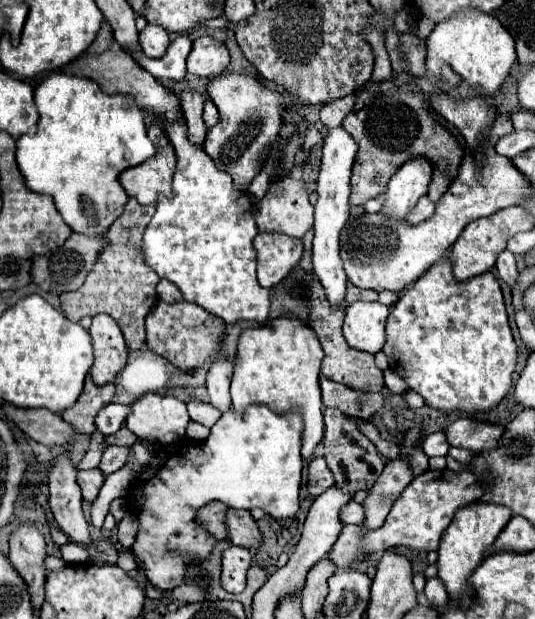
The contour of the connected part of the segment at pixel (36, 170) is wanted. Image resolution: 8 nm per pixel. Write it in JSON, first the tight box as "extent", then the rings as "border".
{"extent":[16,73,156,235],"border":[[[50,73],[36,87],[34,101],[40,113],[38,129],[34,135],[22,135],[18,139],[16,151],[18,167],[24,175],[24,181],[32,191],[52,195],[56,209],[64,217],[66,225],[70,225],[74,231],[88,235],[106,233],[114,219],[122,215],[122,209],[128,201],[128,195],[118,183],[118,175],[124,169],[136,167],[156,155],[156,149],[146,135],[144,111],[140,111],[132,95],[108,95],[96,81],[64,73]]]}

